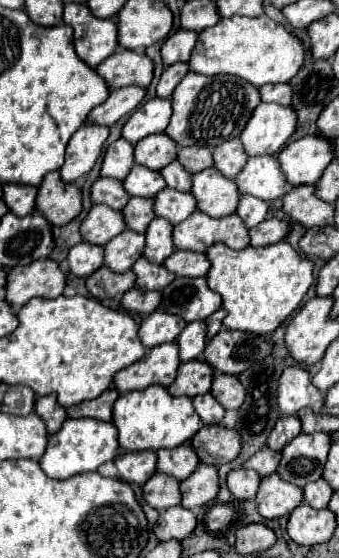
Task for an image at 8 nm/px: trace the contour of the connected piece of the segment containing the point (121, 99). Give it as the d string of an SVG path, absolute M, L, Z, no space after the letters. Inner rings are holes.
M121 87L109 93L107 101L103 105L97 105L89 117L87 117L87 125L103 125L103 127L111 127L115 121L119 121L123 115L131 113L133 109L137 109L137 105L143 101L145 97L145 89L141 87Z

